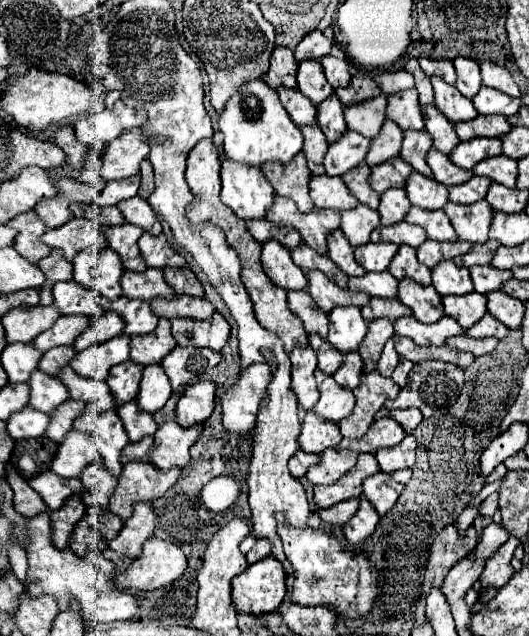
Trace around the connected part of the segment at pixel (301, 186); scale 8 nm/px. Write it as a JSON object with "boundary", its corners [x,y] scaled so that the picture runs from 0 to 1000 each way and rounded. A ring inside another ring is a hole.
{"boundary":[[[569,237],[546,256],[497,256],[493,269],[524,307],[558,316],[573,335],[592,329],[592,316],[584,310],[588,269]]]}

